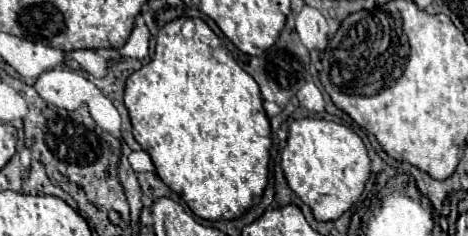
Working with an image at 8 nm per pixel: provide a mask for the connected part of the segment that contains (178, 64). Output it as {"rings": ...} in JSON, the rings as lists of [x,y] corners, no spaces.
{"rings":[[[179,18],[179,20],[173,20],[169,24],[165,24],[161,30],[159,30],[159,36],[157,36],[157,46],[155,46],[155,54],[151,58],[149,64],[145,64],[143,68],[139,68],[137,72],[133,72],[129,78],[127,78],[127,86],[125,86],[125,106],[129,110],[129,116],[131,116],[131,124],[133,124],[133,136],[135,140],[141,144],[141,148],[151,156],[153,164],[155,164],[155,172],[157,176],[173,190],[177,192],[185,202],[187,206],[191,208],[191,212],[199,218],[205,218],[205,220],[233,220],[233,218],[239,218],[245,210],[249,210],[251,206],[259,204],[261,202],[261,196],[263,196],[263,190],[267,186],[267,176],[269,176],[269,148],[271,148],[271,128],[269,128],[269,118],[263,110],[263,98],[261,98],[261,92],[259,92],[259,86],[257,82],[233,60],[232,54],[228,51],[222,40],[219,40],[219,36],[201,20],[201,18],[195,18],[193,24],[195,24],[195,32],[191,38],[185,38],[181,34],[181,26],[185,24],[185,18]]]}

